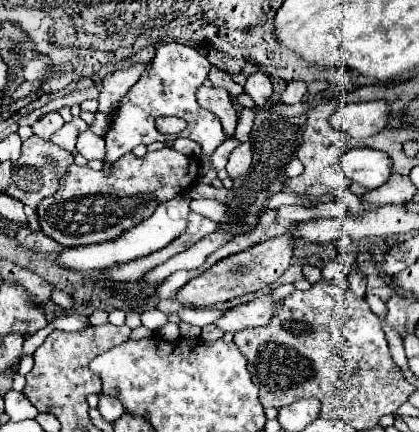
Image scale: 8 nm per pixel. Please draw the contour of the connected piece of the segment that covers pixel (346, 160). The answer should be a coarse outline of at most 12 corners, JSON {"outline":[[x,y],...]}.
{"outline":[[369,147],[349,149],[346,177],[377,189],[391,175],[389,157]]}

